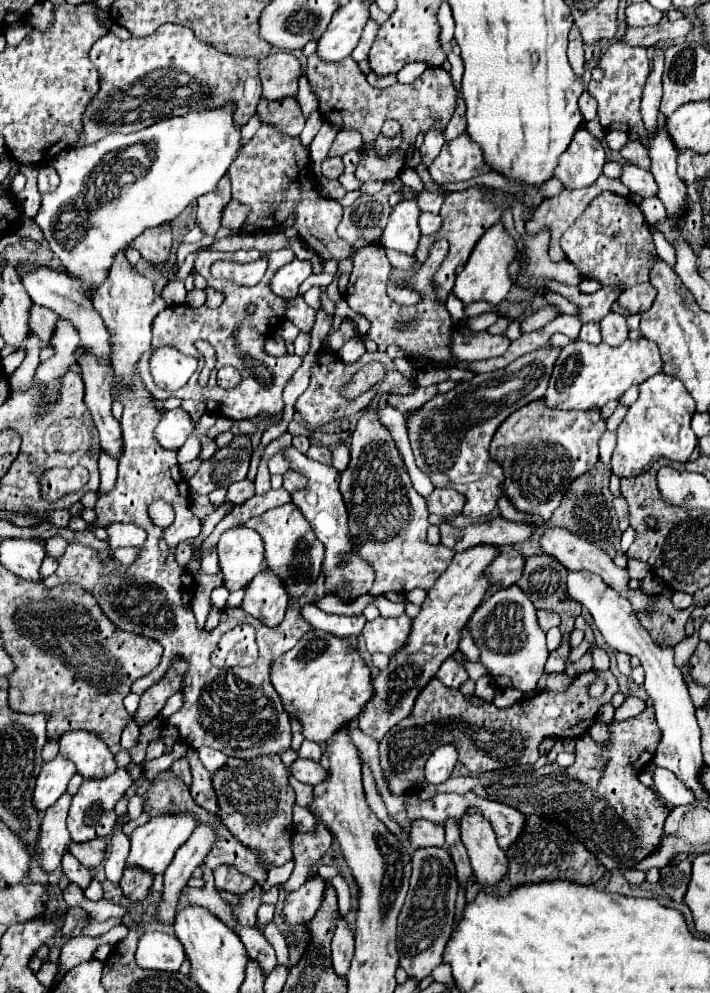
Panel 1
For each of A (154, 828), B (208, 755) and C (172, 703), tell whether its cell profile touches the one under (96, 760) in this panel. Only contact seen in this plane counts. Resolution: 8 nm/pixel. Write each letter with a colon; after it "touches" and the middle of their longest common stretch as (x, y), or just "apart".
A: apart
B: apart
C: apart

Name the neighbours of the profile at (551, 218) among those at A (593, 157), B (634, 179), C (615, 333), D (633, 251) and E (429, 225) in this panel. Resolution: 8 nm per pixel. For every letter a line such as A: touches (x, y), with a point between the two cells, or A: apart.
A: touches (582, 187)
B: touches (625, 186)
C: apart
D: touches (583, 211)
E: apart

